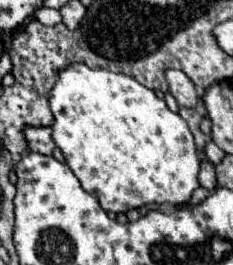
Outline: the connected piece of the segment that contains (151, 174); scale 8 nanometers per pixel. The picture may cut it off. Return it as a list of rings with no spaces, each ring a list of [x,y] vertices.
[[[73,63],[59,73],[59,81],[51,89],[49,105],[55,117],[51,125],[53,141],[63,151],[71,171],[79,177],[81,187],[95,195],[105,211],[127,213],[149,203],[183,205],[191,199],[193,189],[199,187],[199,155],[187,123],[133,77]]]

